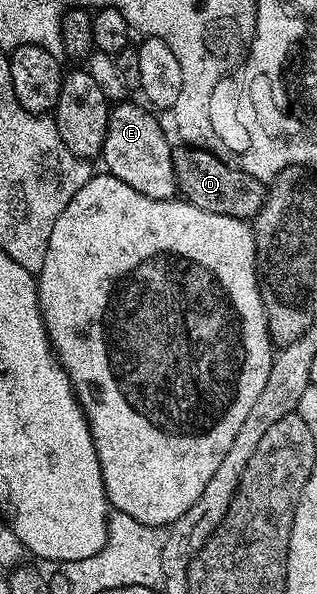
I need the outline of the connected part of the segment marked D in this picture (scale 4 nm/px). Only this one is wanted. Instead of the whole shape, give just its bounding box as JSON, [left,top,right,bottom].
[171,145,268,221]

